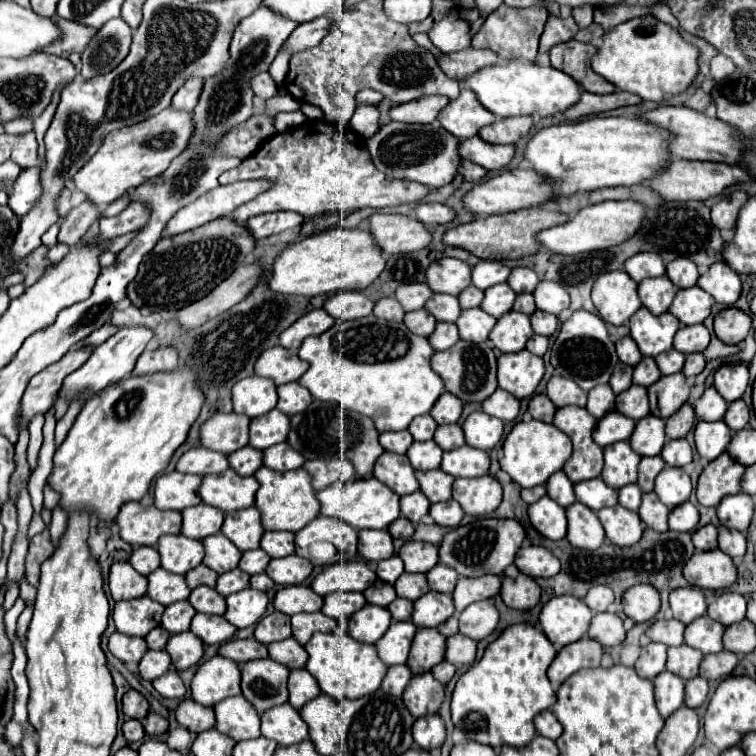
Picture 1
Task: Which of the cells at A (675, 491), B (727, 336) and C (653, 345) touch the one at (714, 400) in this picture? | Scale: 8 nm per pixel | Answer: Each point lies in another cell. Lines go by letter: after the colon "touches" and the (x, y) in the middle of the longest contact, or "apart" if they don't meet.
A: apart
B: apart
C: apart

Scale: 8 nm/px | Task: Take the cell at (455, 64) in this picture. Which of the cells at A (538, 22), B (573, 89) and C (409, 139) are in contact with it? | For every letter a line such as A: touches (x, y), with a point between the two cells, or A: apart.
A: touches (489, 49)
B: touches (479, 68)
C: apart

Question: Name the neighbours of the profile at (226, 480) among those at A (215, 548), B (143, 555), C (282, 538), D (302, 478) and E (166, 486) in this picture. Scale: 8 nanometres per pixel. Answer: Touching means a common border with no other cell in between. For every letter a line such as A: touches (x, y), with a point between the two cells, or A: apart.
A: apart
B: apart
C: apart
D: touches (258, 488)
E: touches (199, 488)

